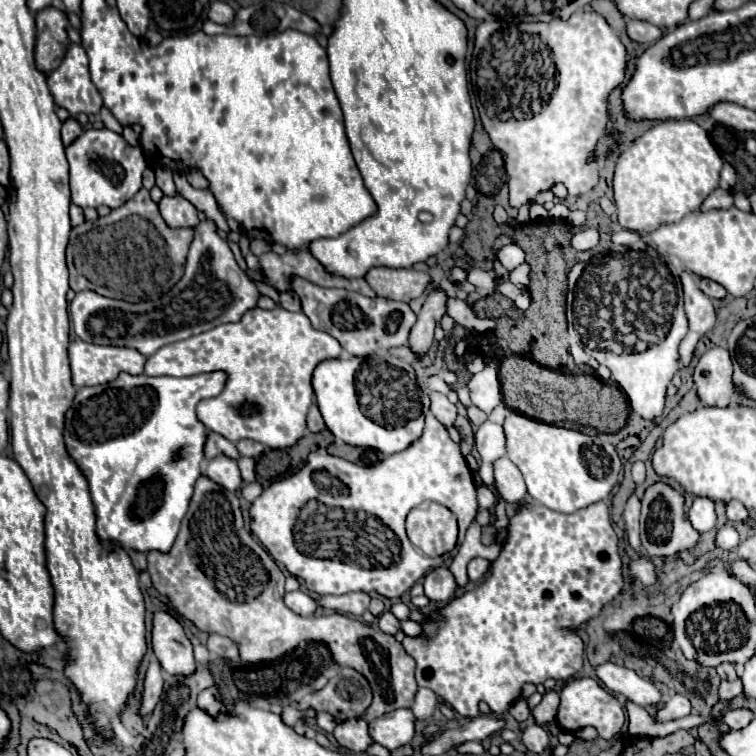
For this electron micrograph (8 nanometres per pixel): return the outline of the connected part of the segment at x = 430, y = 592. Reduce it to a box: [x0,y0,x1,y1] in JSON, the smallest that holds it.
[424,567,458,603]

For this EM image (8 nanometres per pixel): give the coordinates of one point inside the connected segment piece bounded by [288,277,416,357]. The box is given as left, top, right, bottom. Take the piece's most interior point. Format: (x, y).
(363, 326)

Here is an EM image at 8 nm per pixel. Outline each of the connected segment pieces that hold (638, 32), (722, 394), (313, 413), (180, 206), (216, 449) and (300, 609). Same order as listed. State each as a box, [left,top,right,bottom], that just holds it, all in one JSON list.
[[628,21,664,43],[694,347,746,407],[308,403,326,433],[160,195,198,227],[204,433,240,461],[284,591,318,617]]

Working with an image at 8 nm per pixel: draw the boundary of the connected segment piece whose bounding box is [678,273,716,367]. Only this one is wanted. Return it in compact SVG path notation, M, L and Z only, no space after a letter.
M682 273L680 279L684 287L684 311L690 321L690 329L688 335L682 339L678 353L680 353L680 363L688 367L694 357L698 341L714 327L716 311L712 301L704 293L700 293L700 287L694 283L690 273Z

